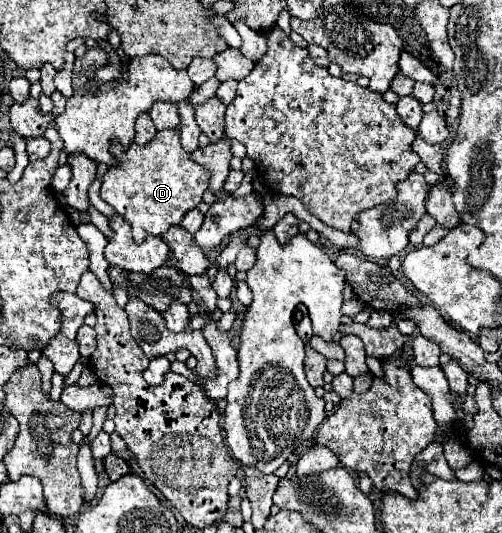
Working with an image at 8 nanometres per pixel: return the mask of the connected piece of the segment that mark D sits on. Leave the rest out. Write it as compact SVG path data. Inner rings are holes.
M166 129L158 131L148 145L130 143L118 165L110 167L102 177L100 197L130 223L134 241L142 243L146 235L162 235L168 227L178 225L184 213L202 201L208 179L208 171L194 163L190 153L182 149L180 129Z

